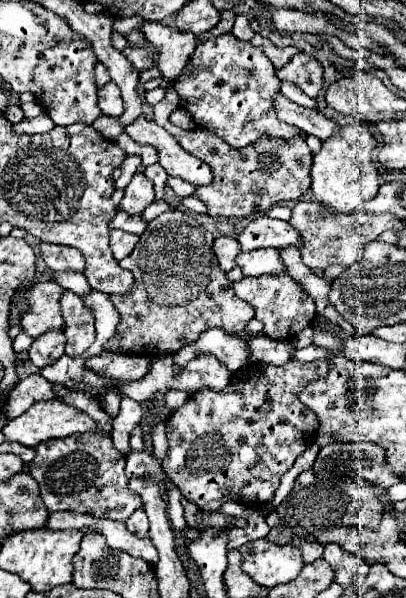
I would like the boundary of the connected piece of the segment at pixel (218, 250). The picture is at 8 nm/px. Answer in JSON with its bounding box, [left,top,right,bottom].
[214,236,240,272]

